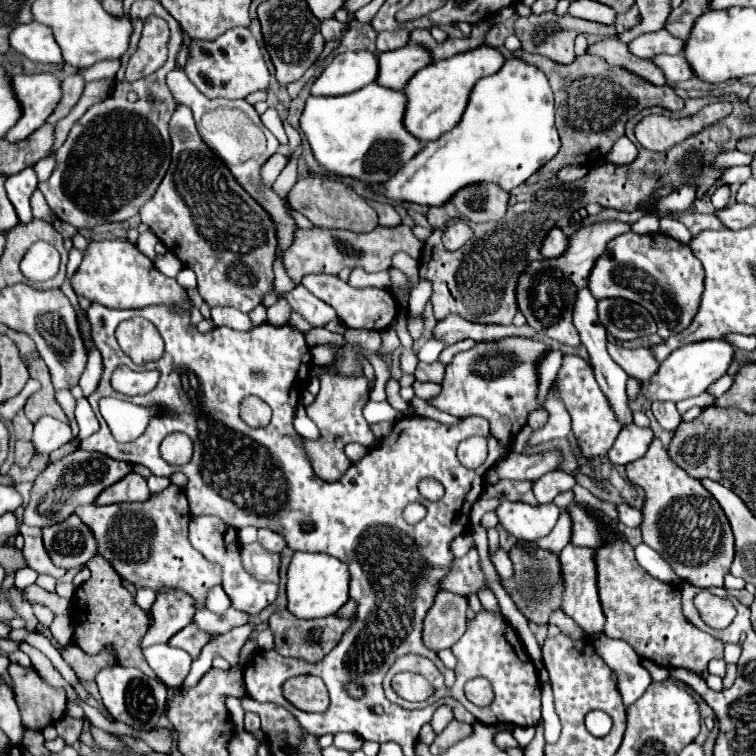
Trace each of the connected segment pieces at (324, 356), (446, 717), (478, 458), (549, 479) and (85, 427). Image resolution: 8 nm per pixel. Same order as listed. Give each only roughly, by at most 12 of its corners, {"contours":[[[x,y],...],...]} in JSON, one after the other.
{"contours":[[[333,343],[311,348],[315,365],[326,365],[332,361]],[[448,706],[434,712],[430,726],[440,734],[454,718]],[[486,439],[462,441],[460,463],[475,469],[488,454]],[[554,470],[534,482],[538,504],[572,490],[574,476]],[[86,398],[76,400],[74,418],[80,440],[98,430]]]}

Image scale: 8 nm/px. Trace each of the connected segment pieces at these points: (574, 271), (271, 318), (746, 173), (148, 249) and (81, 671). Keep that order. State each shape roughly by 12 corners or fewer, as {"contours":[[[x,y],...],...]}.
{"contours":[[[630,224],[584,226],[560,258],[520,276],[518,308],[536,332],[570,346],[572,298],[606,244]],[[282,297],[267,308],[267,322],[287,324],[291,306]],[[732,166],[720,180],[742,184],[752,176],[750,166]],[[151,231],[140,234],[136,247],[152,261],[158,237]],[[68,645],[62,658],[74,668],[80,682],[94,680],[102,666],[116,664],[106,650],[96,656]]]}

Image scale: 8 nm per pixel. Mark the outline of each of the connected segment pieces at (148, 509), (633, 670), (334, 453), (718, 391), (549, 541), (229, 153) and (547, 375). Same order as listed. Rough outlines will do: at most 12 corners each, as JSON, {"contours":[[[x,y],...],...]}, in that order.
{"contours":[[[180,486],[76,512],[136,588],[204,608],[222,568],[188,540]],[[594,636],[604,662],[618,672],[624,706],[652,682],[626,642]],[[312,366],[320,392],[306,408],[322,438],[306,442],[328,482],[350,468],[348,442],[376,436],[362,416],[366,376]],[[725,374],[711,384],[706,392],[716,398],[732,385],[734,375]],[[562,510],[558,524],[532,546],[560,552],[572,538],[572,518]],[[212,100],[198,132],[270,214],[276,256],[298,226],[260,168],[280,142],[246,100]],[[552,350],[538,368],[540,402],[554,382],[564,352]]]}

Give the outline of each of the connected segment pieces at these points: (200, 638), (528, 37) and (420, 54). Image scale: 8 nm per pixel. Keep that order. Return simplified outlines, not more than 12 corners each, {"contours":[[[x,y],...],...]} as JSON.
{"contours":[[[198,626],[182,628],[170,638],[174,648],[198,658],[210,640]],[[556,12],[514,22],[522,50],[558,64],[576,58],[576,34],[612,38],[600,26]],[[420,44],[382,52],[376,82],[402,90],[432,54]]]}

